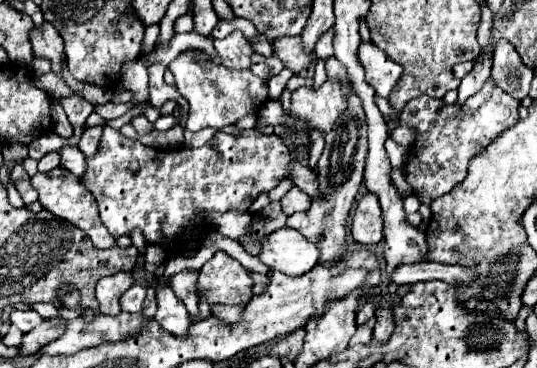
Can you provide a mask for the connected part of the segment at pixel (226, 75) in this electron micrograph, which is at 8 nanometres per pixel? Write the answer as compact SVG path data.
M179 54L169 64L169 70L175 76L179 94L189 102L189 116L183 128L191 132L199 132L203 128L221 130L245 116L257 116L261 106L267 102L267 80L255 76L251 70L227 70L219 64L201 68L193 58L185 58L185 54Z

